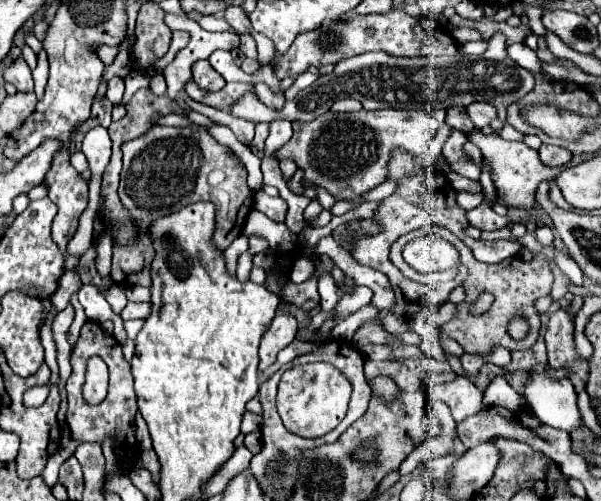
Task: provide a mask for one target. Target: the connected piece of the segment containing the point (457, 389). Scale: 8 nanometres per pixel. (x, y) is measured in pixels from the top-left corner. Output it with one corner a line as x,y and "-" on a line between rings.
456,377
450,383
430,387
430,393
452,409
454,421
464,421
468,415
476,415
482,409
482,391
466,377

